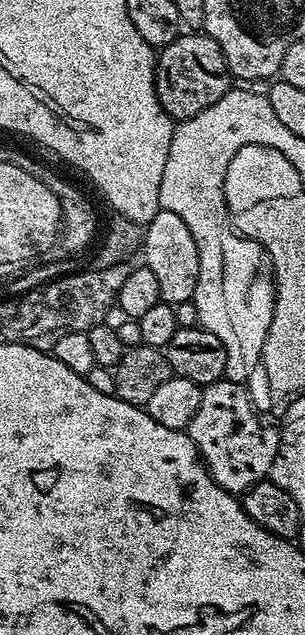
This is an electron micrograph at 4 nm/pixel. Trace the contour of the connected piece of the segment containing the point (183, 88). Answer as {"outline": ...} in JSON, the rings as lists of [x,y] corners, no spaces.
{"outline":[[[180,33],[175,36],[173,42],[158,52],[155,65],[155,92],[159,104],[172,120],[182,121],[201,113],[201,109],[213,105],[213,101],[221,101],[221,97],[225,97],[225,93],[232,90],[232,87],[233,76],[227,68],[225,53],[221,45],[217,45],[217,41],[213,41],[213,37],[209,37],[206,33]]]}

